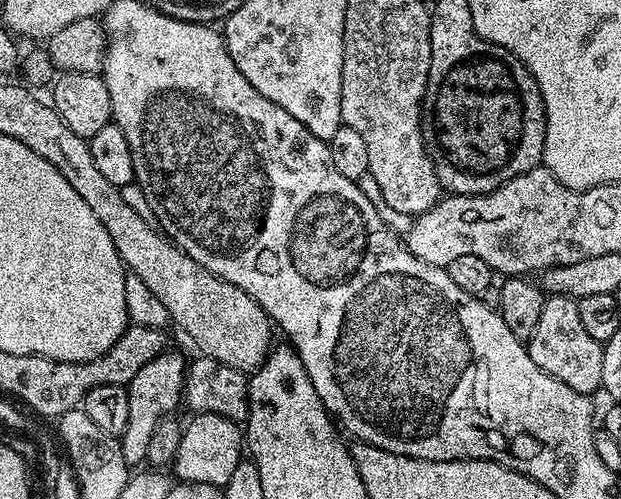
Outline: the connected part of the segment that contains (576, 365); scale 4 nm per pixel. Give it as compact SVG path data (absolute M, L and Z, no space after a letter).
M548 295L542 305L542 313L538 318L538 326L526 340L530 353L530 361L538 365L550 377L562 381L562 385L570 385L578 393L589 397L595 396L595 391L602 388L602 353L604 348L586 328L578 317L578 305L575 299L561 295Z

